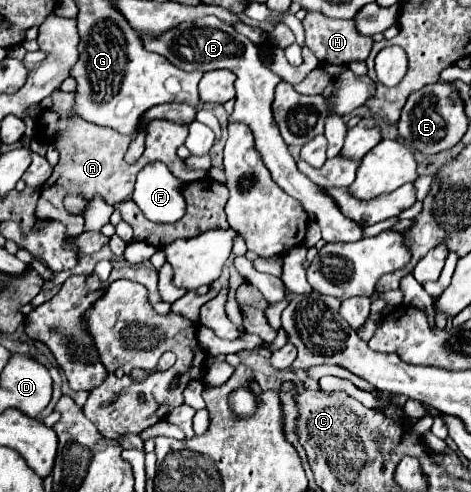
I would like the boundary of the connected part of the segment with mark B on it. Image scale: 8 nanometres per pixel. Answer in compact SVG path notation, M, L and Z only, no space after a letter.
M202 17L194 23L182 23L180 27L174 27L174 31L168 31L166 35L160 35L158 39L144 35L142 37L148 51L156 51L164 55L172 65L178 65L178 69L184 71L210 71L210 69L230 69L236 73L236 107L230 115L230 122L246 123L254 133L256 149L260 151L268 171L272 173L272 179L294 199L302 203L302 207L310 213L314 213L316 223L322 229L324 241L360 241L364 237L364 225L356 223L354 219L346 217L336 201L326 195L322 187L312 183L306 175L302 175L296 169L296 161L290 155L272 115L272 101L274 101L274 87L282 81L276 73L272 73L260 59L258 47L246 39L244 35L236 33L232 25L222 23L216 17Z

